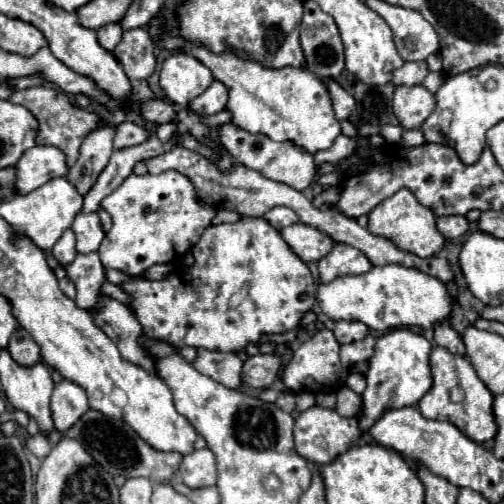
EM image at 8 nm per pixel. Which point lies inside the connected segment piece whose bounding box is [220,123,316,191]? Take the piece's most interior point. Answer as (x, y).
(286, 162)

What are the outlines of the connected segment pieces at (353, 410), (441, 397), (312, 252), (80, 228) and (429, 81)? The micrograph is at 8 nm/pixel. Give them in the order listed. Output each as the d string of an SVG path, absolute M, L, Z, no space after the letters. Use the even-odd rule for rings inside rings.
M342 387L338 393L336 393L336 411L344 417L356 417L358 415L358 409L362 405L362 397L358 393L354 393L352 389L348 387Z
M434 347L430 353L430 367L434 385L432 389L420 399L418 409L426 419L440 419L450 421L456 425L466 437L470 437L476 443L484 443L496 435L496 421L492 413L492 393L488 387L480 381L474 367L466 357L456 357L448 353L444 347Z
M294 223L288 229L282 229L280 235L304 263L320 261L336 245L336 241L330 235L324 235L322 231L304 223Z
M78 213L72 223L72 231L76 233L78 253L98 251L104 239L104 229L102 229L98 213Z
M436 71L436 73L428 73L428 77L424 79L424 87L430 91L430 93L436 93L438 91L438 87L444 83L444 73L442 71Z

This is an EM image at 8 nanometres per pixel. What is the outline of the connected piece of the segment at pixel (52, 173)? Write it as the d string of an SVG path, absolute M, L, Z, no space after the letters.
M34 145L16 163L16 191L30 193L54 177L68 173L66 153L52 145Z

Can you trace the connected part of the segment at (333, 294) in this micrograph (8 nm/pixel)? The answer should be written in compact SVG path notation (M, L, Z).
M398 263L372 267L362 275L336 277L332 283L320 283L318 301L332 321L362 321L372 331L388 331L396 327L432 329L452 317L452 297L446 285L428 273Z

